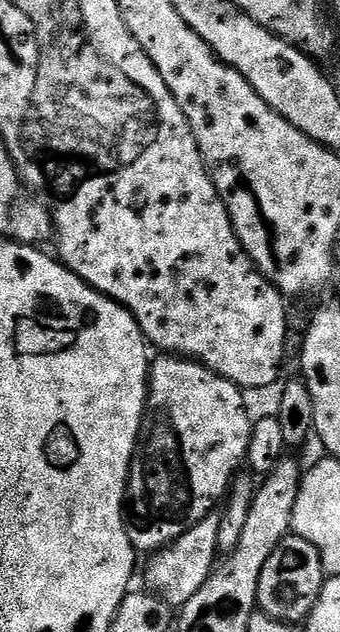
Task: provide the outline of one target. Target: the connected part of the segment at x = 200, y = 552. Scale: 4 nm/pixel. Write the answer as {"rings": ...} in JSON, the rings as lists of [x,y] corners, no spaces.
{"rings":[[[212,511],[208,517],[201,519],[201,523],[197,523],[189,531],[185,531],[185,535],[181,535],[172,543],[172,545],[165,546],[164,549],[160,549],[158,553],[150,554],[149,560],[151,561],[147,565],[147,570],[142,570],[141,581],[143,581],[150,592],[155,593],[161,598],[164,603],[172,607],[182,607],[186,601],[193,599],[193,595],[197,595],[197,591],[201,591],[201,587],[206,581],[211,578],[213,570],[216,568],[217,554],[219,553],[219,544],[217,543],[217,531],[219,530],[220,514]]]}

